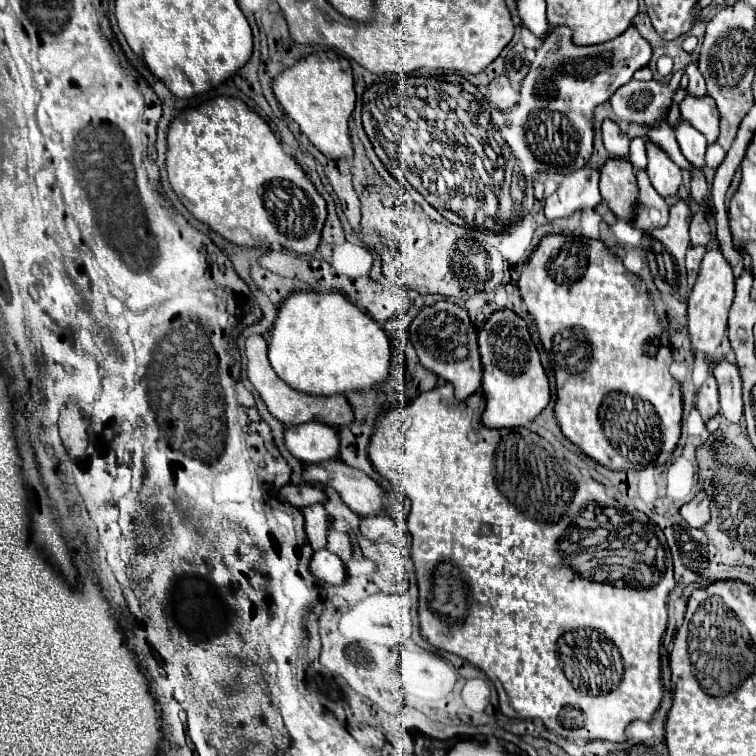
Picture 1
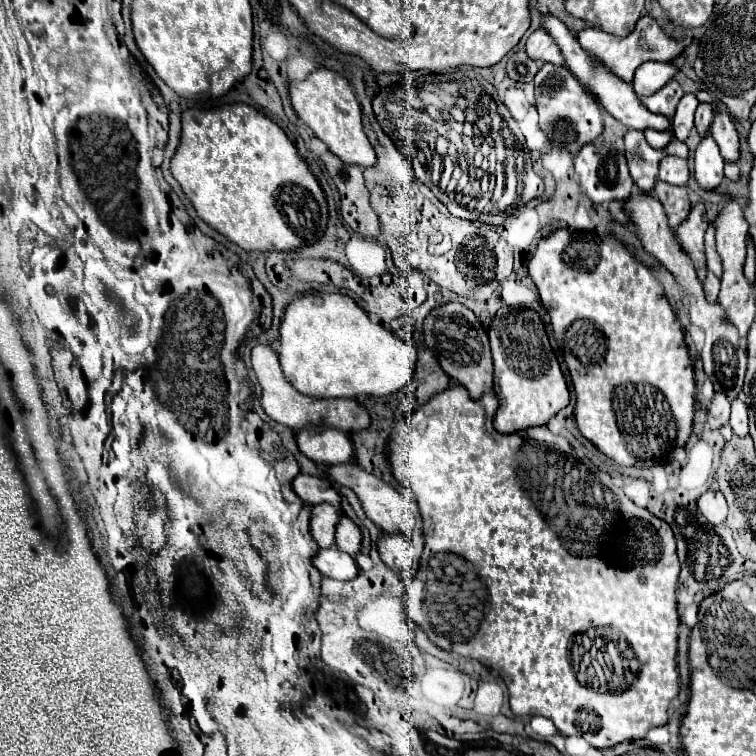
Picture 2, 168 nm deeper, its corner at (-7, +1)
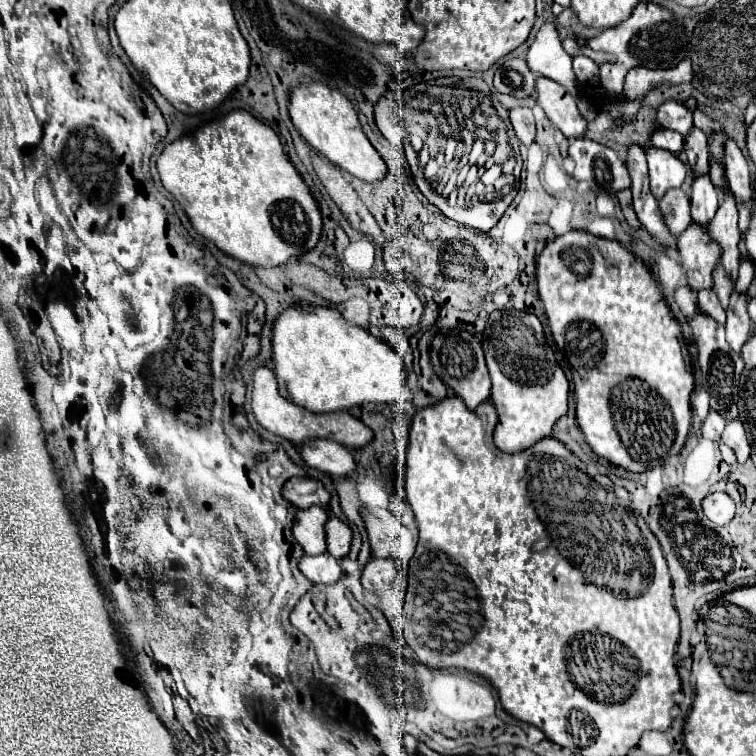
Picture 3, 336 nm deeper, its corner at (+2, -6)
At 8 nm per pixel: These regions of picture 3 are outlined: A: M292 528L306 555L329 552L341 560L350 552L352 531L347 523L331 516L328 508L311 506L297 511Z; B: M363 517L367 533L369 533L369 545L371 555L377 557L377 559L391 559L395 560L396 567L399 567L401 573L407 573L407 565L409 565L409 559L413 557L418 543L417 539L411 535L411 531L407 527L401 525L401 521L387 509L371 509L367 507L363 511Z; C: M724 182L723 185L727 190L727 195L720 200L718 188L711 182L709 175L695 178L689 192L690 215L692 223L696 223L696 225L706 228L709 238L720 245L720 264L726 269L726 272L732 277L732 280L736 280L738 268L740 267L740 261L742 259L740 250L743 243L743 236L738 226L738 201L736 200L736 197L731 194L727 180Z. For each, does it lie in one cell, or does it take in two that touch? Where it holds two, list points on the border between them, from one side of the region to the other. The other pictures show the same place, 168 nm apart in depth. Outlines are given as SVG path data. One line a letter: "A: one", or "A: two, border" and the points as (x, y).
A: two, border (330, 514), (323, 526), (327, 551)
B: one
C: two, border (721, 200), (715, 214), (706, 227)

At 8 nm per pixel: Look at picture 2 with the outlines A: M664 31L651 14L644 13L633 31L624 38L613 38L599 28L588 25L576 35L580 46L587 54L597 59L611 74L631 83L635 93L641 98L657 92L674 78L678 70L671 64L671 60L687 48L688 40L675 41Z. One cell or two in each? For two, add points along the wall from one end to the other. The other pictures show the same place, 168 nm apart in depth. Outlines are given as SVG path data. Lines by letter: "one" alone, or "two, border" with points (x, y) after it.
A: two, border (670, 62), (645, 61), (634, 72), (631, 82)

